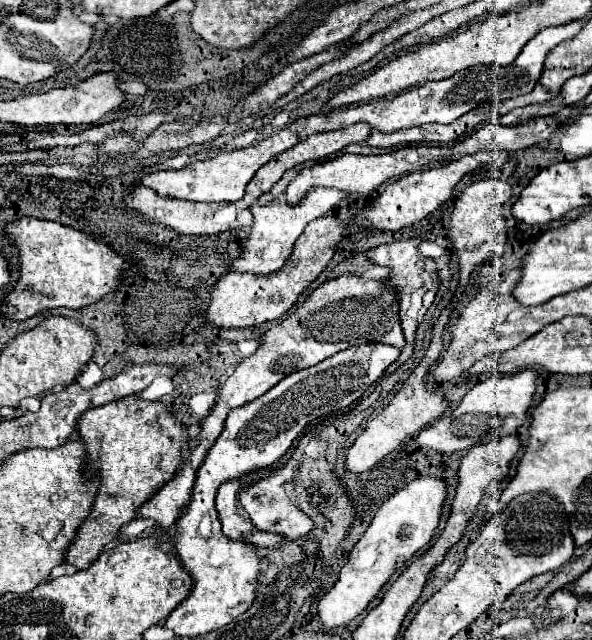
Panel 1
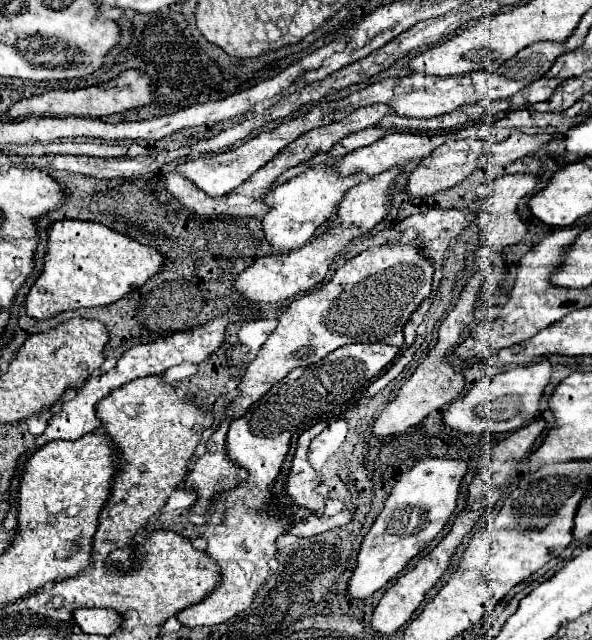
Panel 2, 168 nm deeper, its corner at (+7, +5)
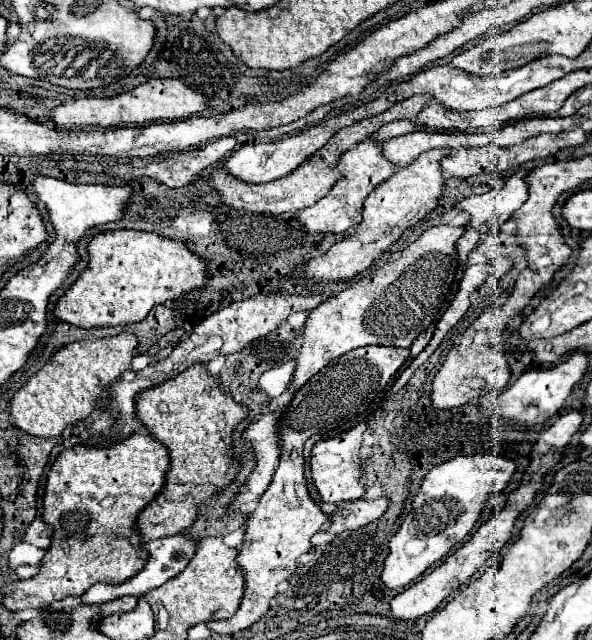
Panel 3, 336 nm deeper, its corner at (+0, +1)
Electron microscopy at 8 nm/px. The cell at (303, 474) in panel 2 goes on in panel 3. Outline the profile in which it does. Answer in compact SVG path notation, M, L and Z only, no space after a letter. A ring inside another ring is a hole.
M358 424L340 436L318 440L314 444L312 456L310 456L312 482L314 482L314 488L324 502L330 502L330 504L354 502L354 500L360 500L364 496L364 486L360 484L360 466L356 466L356 468L352 466L354 462L362 464L360 446L362 446L364 432L366 432L366 424Z

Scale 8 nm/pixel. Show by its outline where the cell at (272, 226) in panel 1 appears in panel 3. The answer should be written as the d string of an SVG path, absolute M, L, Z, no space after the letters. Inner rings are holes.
M364 140L356 148L344 152L334 170L340 174L340 178L330 188L330 192L324 198L320 198L314 206L300 210L298 216L296 216L298 224L306 232L344 234L350 228L354 228L356 224L360 224L364 198L368 196L368 192L372 192L372 188L376 188L380 182L384 182L392 174L394 166L388 160L384 160L384 156L382 156L382 144L380 142Z

